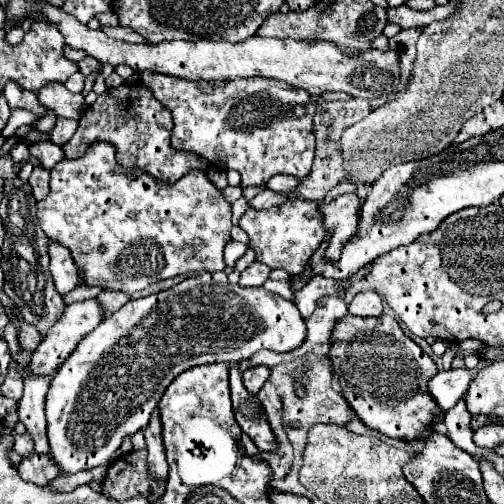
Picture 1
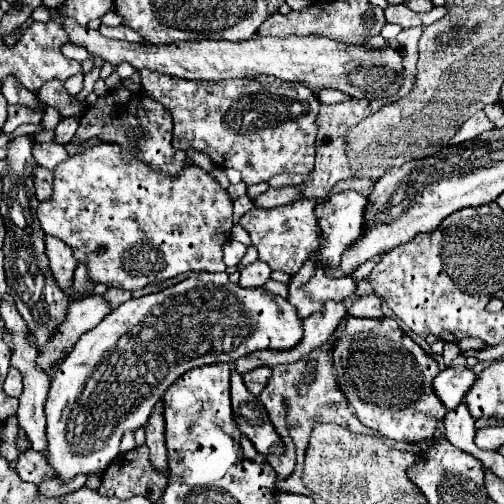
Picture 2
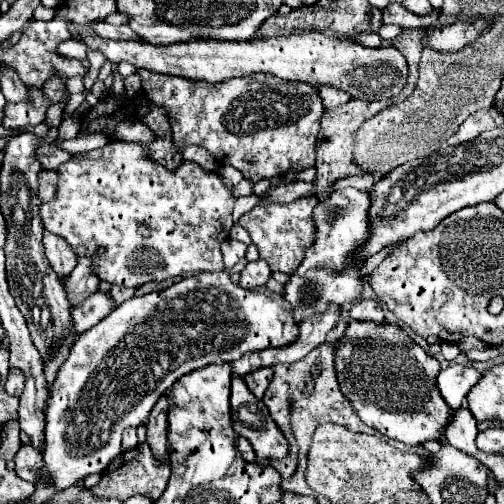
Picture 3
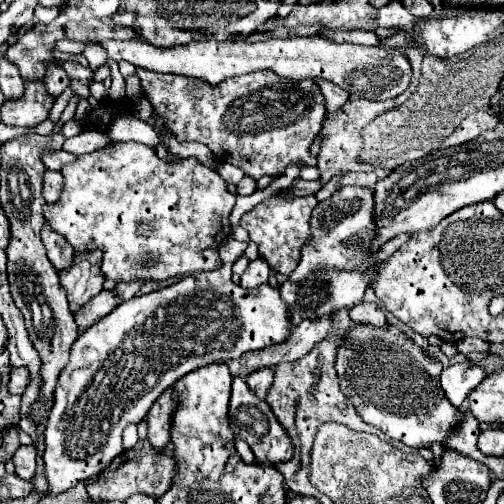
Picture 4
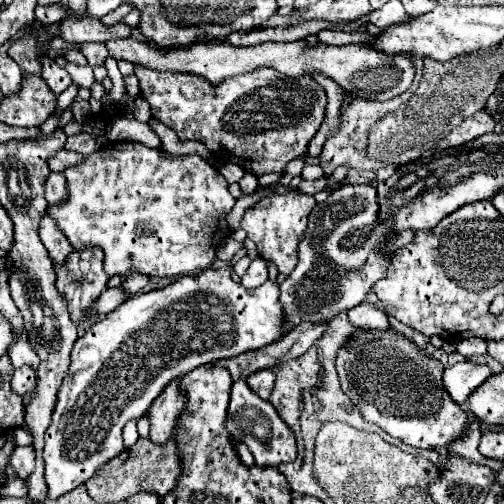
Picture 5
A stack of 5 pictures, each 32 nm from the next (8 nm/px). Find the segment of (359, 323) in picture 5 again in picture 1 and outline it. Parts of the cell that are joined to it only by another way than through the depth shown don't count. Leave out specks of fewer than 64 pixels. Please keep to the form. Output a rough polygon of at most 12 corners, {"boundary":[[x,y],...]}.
{"boundary":[[372,290],[356,294],[348,306],[354,316],[380,316],[382,298]]}

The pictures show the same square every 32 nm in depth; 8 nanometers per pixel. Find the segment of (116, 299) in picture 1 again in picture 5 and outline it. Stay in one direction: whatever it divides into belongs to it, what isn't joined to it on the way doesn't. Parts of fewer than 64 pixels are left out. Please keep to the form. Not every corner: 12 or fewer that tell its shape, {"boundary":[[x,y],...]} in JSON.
{"boundary":[[130,272],[122,284],[126,292],[136,294],[148,284],[150,276]]}

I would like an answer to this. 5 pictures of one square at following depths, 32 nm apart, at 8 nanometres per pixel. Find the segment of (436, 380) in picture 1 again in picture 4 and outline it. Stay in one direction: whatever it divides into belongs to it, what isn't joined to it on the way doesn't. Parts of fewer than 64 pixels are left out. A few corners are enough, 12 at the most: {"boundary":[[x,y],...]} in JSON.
{"boundary":[[466,360],[442,370],[446,398],[460,408],[488,376],[484,366]]}

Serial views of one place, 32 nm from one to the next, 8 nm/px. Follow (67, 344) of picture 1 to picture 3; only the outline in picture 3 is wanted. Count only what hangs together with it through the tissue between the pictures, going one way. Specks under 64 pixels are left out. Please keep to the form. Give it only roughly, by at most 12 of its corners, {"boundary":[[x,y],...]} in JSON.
{"boundary":[[106,292],[72,308],[74,332],[82,334],[114,310]]}

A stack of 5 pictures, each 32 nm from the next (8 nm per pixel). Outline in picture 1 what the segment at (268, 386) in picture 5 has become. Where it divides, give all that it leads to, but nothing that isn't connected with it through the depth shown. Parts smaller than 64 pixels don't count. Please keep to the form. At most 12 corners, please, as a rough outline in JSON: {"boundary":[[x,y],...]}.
{"boundary":[[250,368],[242,374],[246,390],[258,394],[270,378],[270,368]]}

